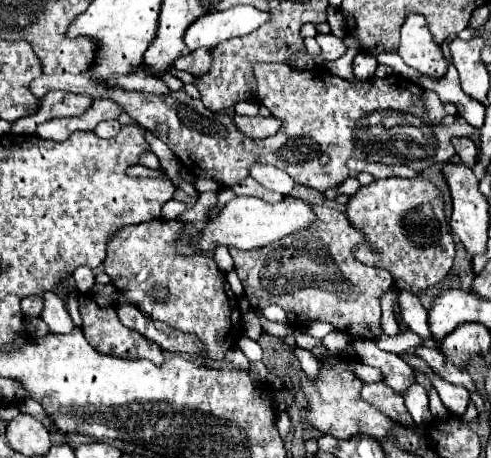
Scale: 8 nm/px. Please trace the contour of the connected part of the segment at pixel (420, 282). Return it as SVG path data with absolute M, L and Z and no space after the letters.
M389 177L359 187L345 205L349 225L363 233L363 241L353 247L355 257L371 267L387 269L397 291L405 289L415 295L437 285L451 269L455 243L447 229L443 199L435 185L425 177L401 179Z

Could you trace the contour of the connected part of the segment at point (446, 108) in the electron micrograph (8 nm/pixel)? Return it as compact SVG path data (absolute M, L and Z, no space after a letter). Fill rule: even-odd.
M423 91L423 97L421 99L425 101L425 111L429 113L429 119L431 121L441 121L443 117L457 113L457 107L453 103L439 101L437 93L433 93L433 91Z

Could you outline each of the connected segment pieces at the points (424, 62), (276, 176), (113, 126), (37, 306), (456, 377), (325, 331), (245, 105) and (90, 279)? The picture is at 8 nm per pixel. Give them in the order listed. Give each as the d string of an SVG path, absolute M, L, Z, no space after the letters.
M411 13L401 27L401 43L397 53L415 71L429 77L443 77L447 73L449 61L443 57L441 45L433 41L425 17Z
M255 163L255 165L251 165L249 175L251 175L257 183L261 183L261 185L265 185L267 189L277 191L277 193L281 193L281 195L289 195L291 189L293 189L293 185L295 185L293 179L291 179L283 169L277 169L277 167L265 165L265 163Z
M113 119L113 121L101 121L95 127L95 135L103 137L103 139L111 139L111 137L115 137L119 133L119 129L121 129L121 125L119 125L117 119Z
M27 296L21 300L21 311L26 317L39 317L43 310L43 299L37 296Z
M419 347L419 349L417 349L417 355L419 355L421 359L425 359L427 365L433 369L433 373L437 373L441 379L447 379L449 383L467 387L469 391L475 389L475 383L473 383L471 375L469 375L467 371L457 369L455 365L449 365L449 361L445 361L445 357L441 357L441 351L439 351L439 349Z
M311 321L305 325L305 331L312 336L326 336L333 331L338 331L332 325L327 325L327 323L321 323L321 321Z
M241 101L235 105L237 115L257 115L259 113L259 103L257 101Z
M79 267L79 269L73 273L73 279L75 279L79 291L83 291L83 293L87 293L87 291L95 285L95 275L93 275L93 271L87 269L87 267Z

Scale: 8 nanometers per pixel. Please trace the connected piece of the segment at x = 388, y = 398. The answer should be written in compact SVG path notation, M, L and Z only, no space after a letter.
M367 383L363 385L361 395L367 403L375 405L377 409L381 409L385 415L399 421L401 425L407 425L407 427L411 425L411 415L403 403L401 393L389 389L385 383Z

